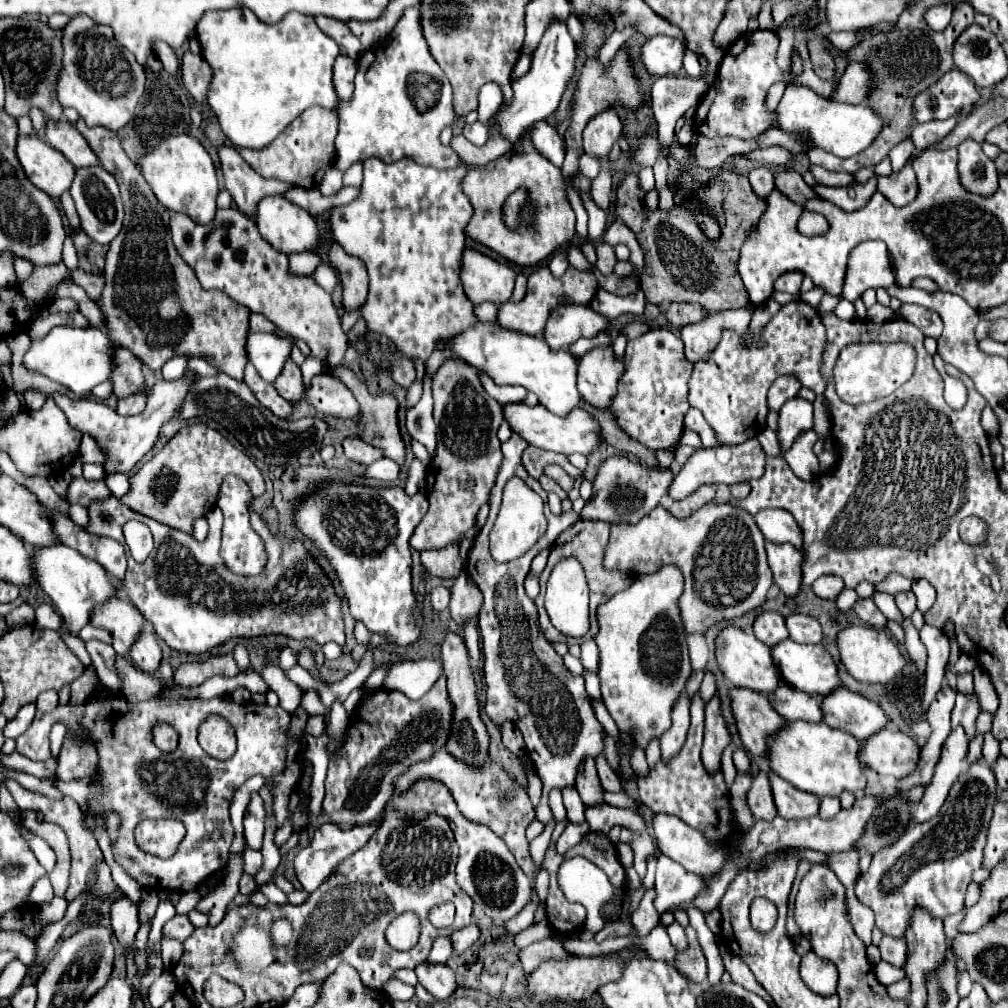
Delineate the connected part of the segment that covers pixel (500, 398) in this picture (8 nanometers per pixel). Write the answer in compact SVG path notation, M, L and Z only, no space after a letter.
M478 372L478 378L480 378L484 390L488 392L488 396L492 396L502 406L520 402L526 396L526 390L520 388L520 386L496 386L496 382L488 374L484 374L484 372Z

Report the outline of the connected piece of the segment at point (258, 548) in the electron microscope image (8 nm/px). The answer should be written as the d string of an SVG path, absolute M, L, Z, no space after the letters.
M232 476L226 478L224 484L221 485L218 495L218 506L224 512L224 528L222 528L222 546L220 546L220 556L224 560L224 564L228 564L228 570L236 572L236 574L260 574L267 563L267 554L264 549L263 541L259 535L250 526L248 520L248 508L252 502L252 492L248 490L248 486L244 486L244 482L240 482L240 478Z

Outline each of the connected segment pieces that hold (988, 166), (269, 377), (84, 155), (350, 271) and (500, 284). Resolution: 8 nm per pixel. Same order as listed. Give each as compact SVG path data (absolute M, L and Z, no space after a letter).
M964 140L958 146L958 178L964 190L990 196L998 190L998 172L994 162L982 152L982 146Z
M250 334L246 342L248 360L266 382L274 382L290 356L292 338L280 334Z
M46 120L46 140L50 146L60 150L76 168L98 166L100 160L84 140L84 136L68 122L60 120L58 124Z
M332 246L330 250L330 264L340 270L342 276L342 304L346 311L360 308L368 296L368 274L364 262L354 256L344 254L340 246Z
M464 250L462 284L466 296L474 304L496 302L504 304L510 300L516 282L516 270L508 264L496 262L494 258L482 256L476 250Z

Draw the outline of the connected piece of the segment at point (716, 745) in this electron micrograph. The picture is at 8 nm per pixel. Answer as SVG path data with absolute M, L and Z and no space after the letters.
M714 694L706 704L706 724L704 724L704 746L702 746L702 762L710 772L720 768L720 756L724 748L730 744L730 732L726 720L720 710L720 696Z

